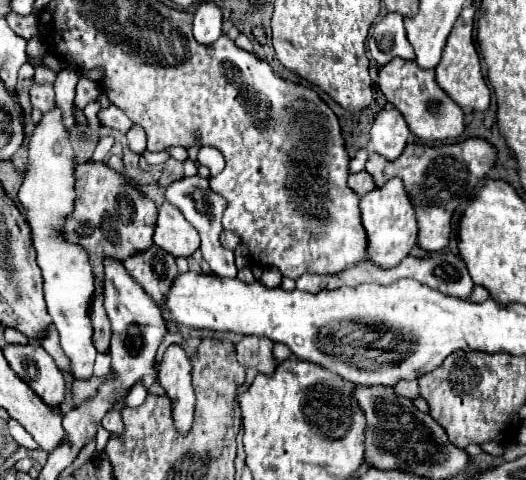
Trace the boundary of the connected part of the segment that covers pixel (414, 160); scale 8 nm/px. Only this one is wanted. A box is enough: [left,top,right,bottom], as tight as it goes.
[366,139,496,251]

